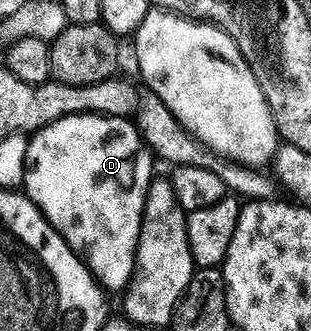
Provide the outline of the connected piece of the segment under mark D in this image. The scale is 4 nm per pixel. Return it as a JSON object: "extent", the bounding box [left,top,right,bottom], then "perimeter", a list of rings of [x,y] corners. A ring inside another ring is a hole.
{"extent":[24,115,155,292],"perimeter":[[[72,115],[43,128],[42,131],[36,132],[29,139],[29,152],[25,158],[24,194],[44,213],[45,220],[68,241],[70,249],[77,255],[84,256],[89,270],[93,272],[94,279],[101,284],[106,292],[124,292],[129,284],[133,282],[133,270],[137,267],[137,246],[139,245],[139,233],[141,232],[141,222],[145,212],[145,202],[147,201],[149,186],[155,178],[153,161],[155,162],[153,151],[146,146],[136,122],[130,121],[128,118],[111,119],[107,115]]]}

